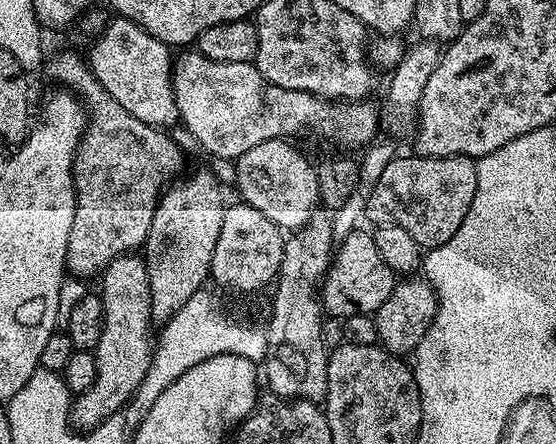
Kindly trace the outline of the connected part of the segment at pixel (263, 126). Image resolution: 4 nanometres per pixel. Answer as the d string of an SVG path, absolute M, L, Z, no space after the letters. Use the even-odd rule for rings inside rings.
M186 48L181 51L182 55L174 58L174 95L176 96L176 108L178 109L178 119L181 125L186 125L186 130L211 154L214 158L230 158L237 160L240 156L244 156L244 152L248 152L248 148L256 148L256 144L264 144L264 140L276 140L277 138L286 138L292 136L290 134L315 134L318 138L331 138L334 142L339 142L342 146L358 146L365 148L373 142L380 127L380 110L377 105L373 106L373 101L363 100L360 102L336 102L324 98L317 98L308 92L292 92L280 88L276 84L272 84L268 80L264 80L264 76L260 76L258 67L253 62L241 62L240 64L228 64L224 60L208 60L203 54L199 54L197 49Z

